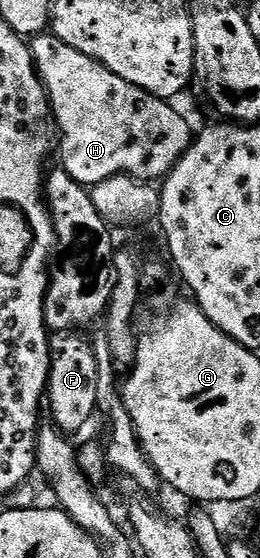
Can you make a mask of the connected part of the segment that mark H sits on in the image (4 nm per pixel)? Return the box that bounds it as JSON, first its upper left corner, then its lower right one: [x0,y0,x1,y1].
[30,33,194,187]

